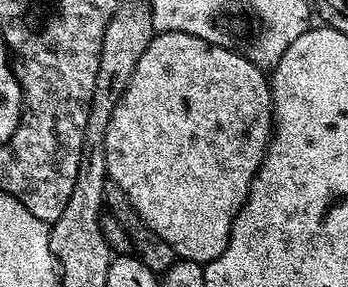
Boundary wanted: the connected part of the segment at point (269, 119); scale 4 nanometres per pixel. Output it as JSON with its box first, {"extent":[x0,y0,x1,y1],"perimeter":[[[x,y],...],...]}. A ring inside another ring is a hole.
{"extent":[105,32,273,262],"perimeter":[[[187,32],[154,33],[151,44],[147,44],[147,52],[139,56],[139,64],[135,64],[135,76],[131,76],[131,84],[127,84],[127,92],[123,92],[119,104],[111,112],[111,124],[107,126],[105,151],[109,182],[125,193],[127,200],[133,205],[133,210],[149,227],[149,231],[171,244],[178,259],[187,262],[210,262],[220,256],[223,248],[227,248],[235,216],[247,200],[253,177],[261,167],[261,161],[269,147],[269,139],[273,136],[273,91],[266,71],[259,69],[244,53],[237,51],[236,54],[227,47],[228,45],[208,42]]]}

